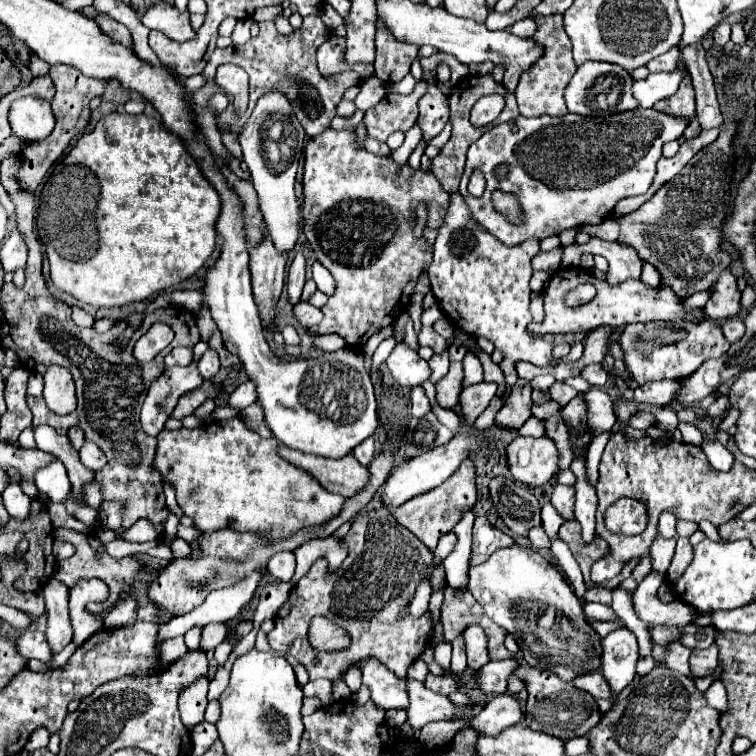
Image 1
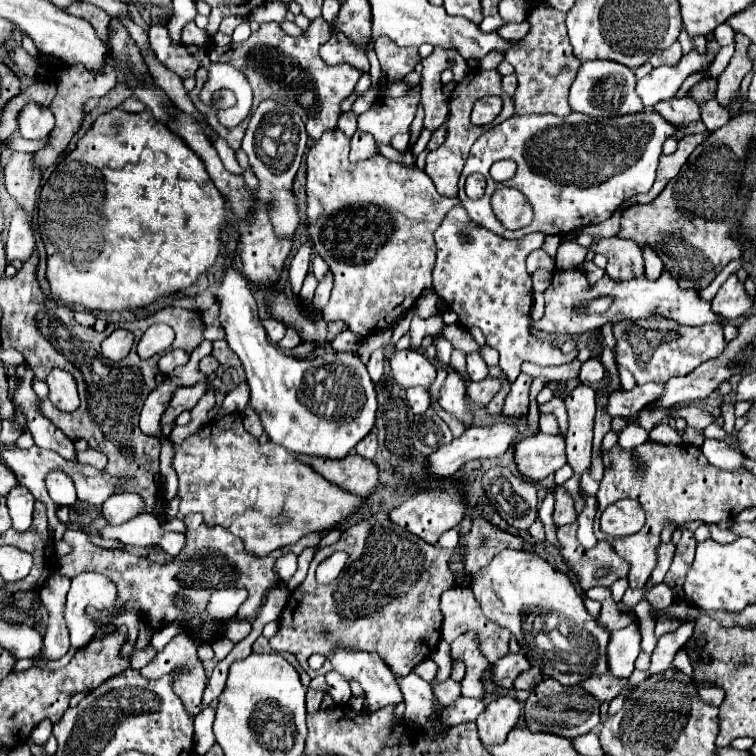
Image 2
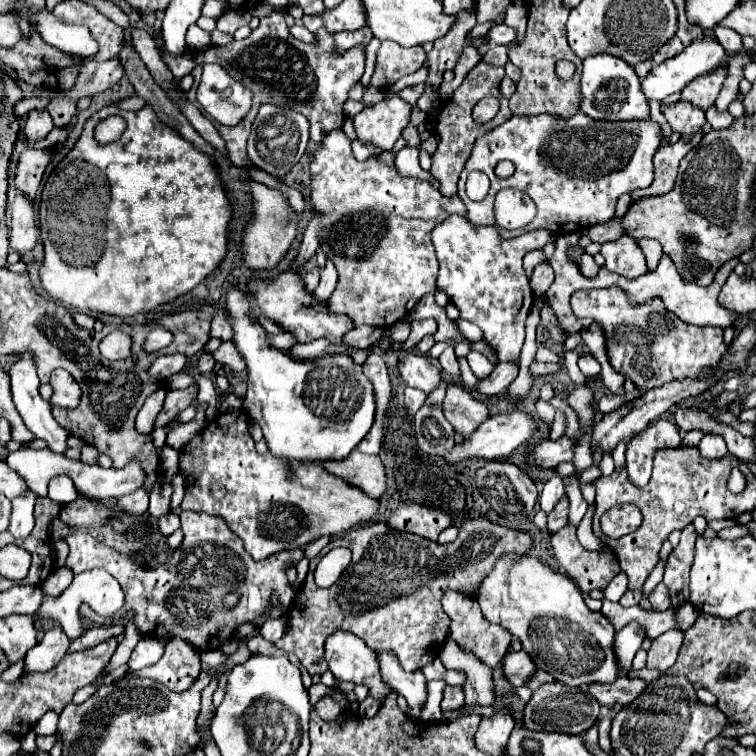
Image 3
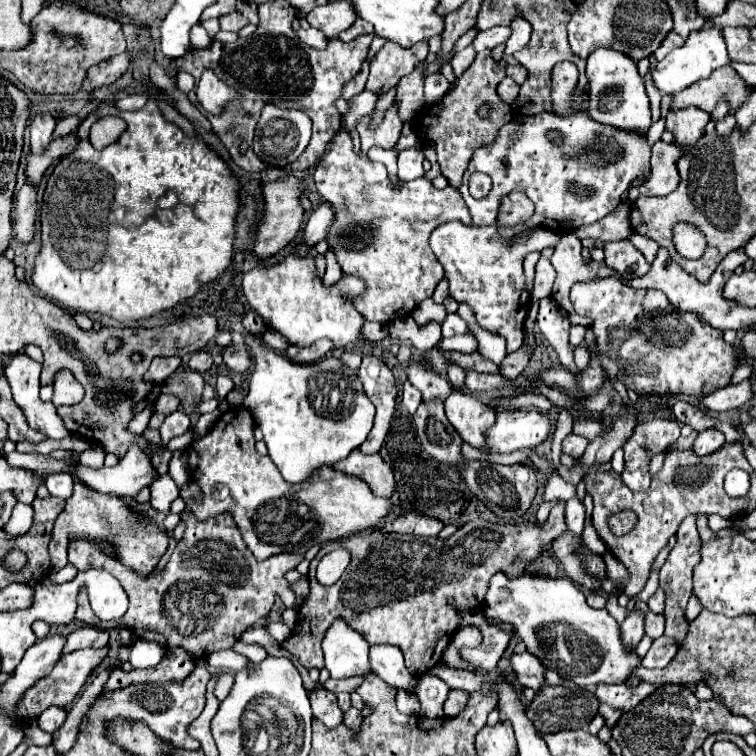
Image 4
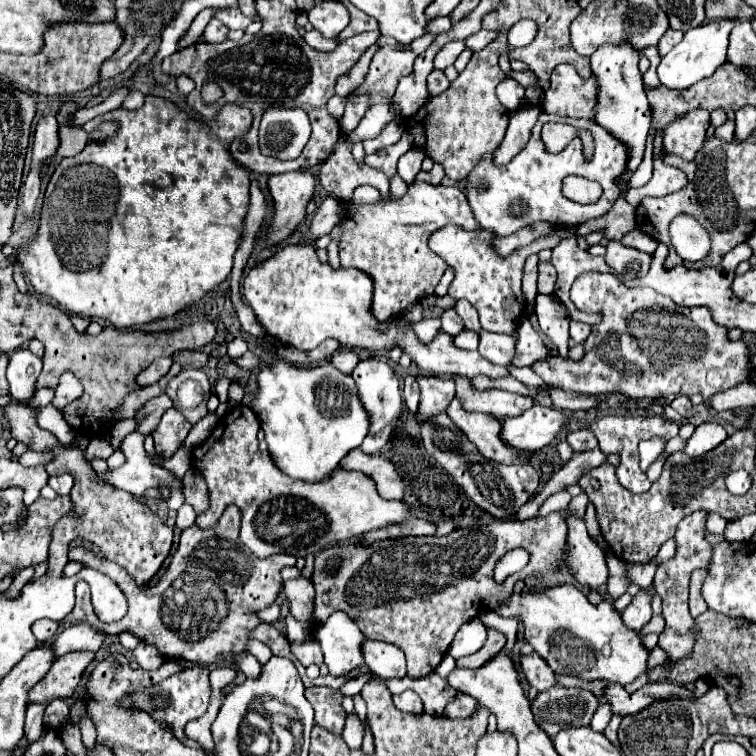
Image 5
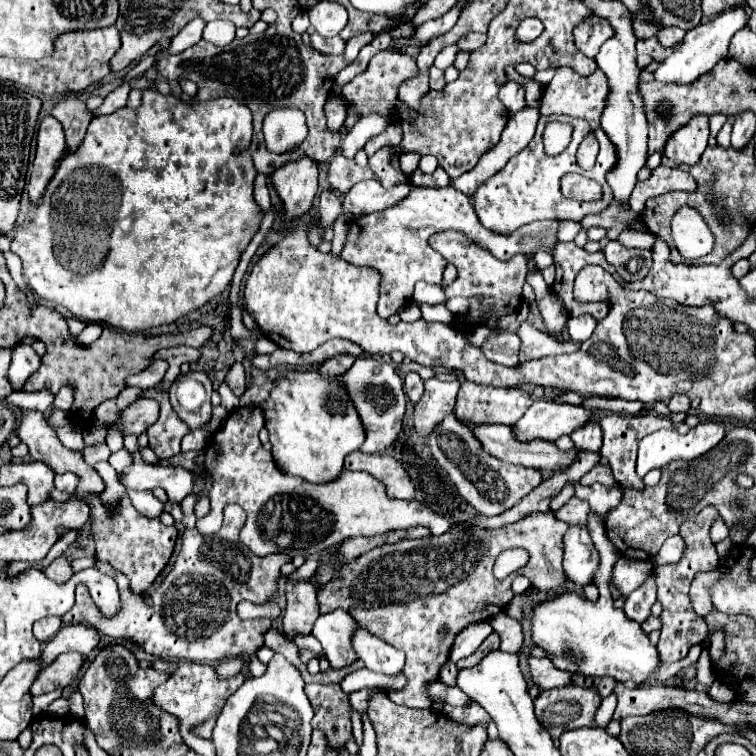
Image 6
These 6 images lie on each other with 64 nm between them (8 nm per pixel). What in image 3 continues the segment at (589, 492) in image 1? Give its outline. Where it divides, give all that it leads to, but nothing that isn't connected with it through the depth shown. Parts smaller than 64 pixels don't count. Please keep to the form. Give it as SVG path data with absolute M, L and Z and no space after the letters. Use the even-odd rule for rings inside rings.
M594 506L588 508L588 512L584 514L582 522L580 522L580 528L578 528L578 540L580 544L586 548L586 550L594 550L594 552L602 552L606 546L600 538L594 536L592 532L592 514L594 514Z

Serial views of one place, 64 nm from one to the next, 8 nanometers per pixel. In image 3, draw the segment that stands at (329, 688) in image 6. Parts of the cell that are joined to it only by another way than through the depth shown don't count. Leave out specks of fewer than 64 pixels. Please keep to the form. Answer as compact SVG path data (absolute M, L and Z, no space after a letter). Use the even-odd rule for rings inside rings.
M322 696L316 706L314 706L314 712L318 712L318 716L326 722L332 722L340 716L340 706L334 702L332 696Z

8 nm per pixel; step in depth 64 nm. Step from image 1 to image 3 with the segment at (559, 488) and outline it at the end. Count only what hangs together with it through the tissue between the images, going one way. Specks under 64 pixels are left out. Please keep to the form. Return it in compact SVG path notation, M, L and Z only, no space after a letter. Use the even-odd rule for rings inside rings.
M562 498L548 516L548 534L558 532L568 524L568 498Z

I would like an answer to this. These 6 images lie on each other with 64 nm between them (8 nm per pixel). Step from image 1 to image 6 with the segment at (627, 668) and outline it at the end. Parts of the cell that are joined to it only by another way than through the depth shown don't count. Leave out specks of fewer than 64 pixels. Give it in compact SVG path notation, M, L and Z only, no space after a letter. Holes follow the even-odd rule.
M652 570L648 574L646 582L628 594L626 604L624 604L624 612L628 618L642 624L650 616L650 608L654 602L656 602L656 572Z

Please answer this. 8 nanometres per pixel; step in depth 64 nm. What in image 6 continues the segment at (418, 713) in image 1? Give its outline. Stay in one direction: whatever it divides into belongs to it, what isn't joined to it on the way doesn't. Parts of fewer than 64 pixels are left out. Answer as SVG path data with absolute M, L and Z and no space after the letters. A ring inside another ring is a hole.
M358 626L352 634L352 648L364 666L380 674L396 674L404 668L404 652L388 646L370 630Z

